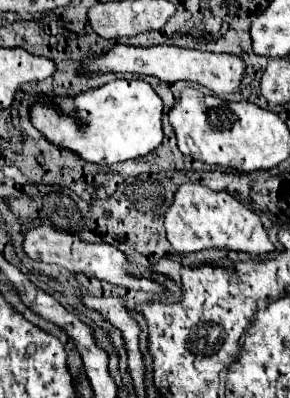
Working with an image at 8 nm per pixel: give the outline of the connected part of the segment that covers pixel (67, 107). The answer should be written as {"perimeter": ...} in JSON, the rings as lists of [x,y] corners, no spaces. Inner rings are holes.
{"perimeter":[[[112,80],[100,88],[82,92],[78,96],[40,96],[30,106],[30,120],[54,146],[74,152],[84,162],[94,164],[116,164],[130,158],[146,156],[156,150],[164,138],[162,132],[162,100],[144,80]]]}

